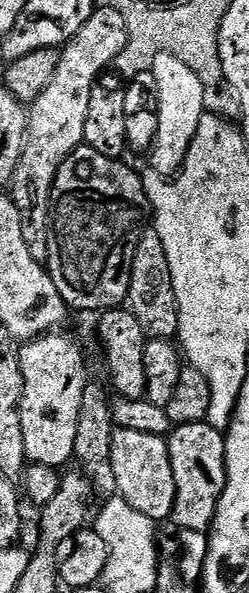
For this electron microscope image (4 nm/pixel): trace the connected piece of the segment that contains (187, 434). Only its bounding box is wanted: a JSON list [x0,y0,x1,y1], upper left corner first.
[168,421,227,531]

